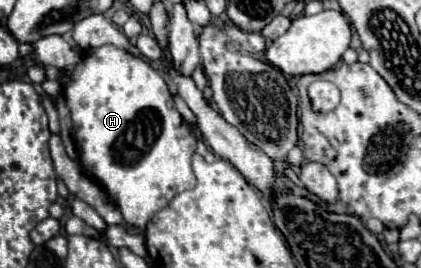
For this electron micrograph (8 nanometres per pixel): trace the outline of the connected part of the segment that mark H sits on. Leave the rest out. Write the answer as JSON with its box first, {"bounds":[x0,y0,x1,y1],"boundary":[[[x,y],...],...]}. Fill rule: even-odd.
{"bounds":[65,45,197,229],"boundary":[[[113,45],[85,51],[81,63],[75,67],[73,81],[65,85],[65,101],[71,111],[83,173],[103,187],[109,199],[121,209],[127,223],[145,229],[147,221],[163,209],[163,205],[175,195],[195,187],[191,157],[197,139],[175,109],[173,95],[163,77],[143,59]]]}

